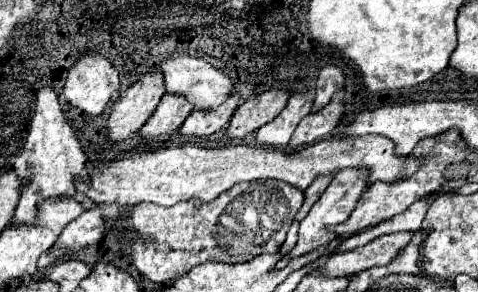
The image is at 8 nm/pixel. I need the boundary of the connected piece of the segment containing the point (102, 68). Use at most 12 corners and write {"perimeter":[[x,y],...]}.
{"perimeter":[[99,53],[83,55],[63,87],[69,105],[101,115],[119,73]]}

